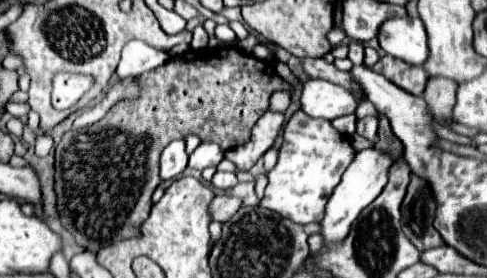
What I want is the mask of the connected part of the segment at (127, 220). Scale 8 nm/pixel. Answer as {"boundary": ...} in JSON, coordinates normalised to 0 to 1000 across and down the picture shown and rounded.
{"boundary":[[[480,165],[390,180],[320,252],[296,259],[292,345],[283,360],[230,381],[205,439],[181,460],[140,468],[115,525],[115,698],[127,806],[148,835],[168,892],[189,906],[279,849],[312,748],[312,698],[324,669],[324,568],[337,525],[386,482],[407,489],[415,511],[444,511],[456,540],[505,518],[517,453],[550,396],[550,360],[567,324],[595,324],[595,302],[559,230]]]}

